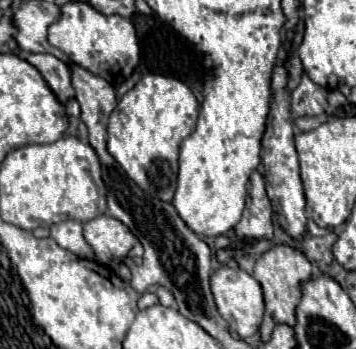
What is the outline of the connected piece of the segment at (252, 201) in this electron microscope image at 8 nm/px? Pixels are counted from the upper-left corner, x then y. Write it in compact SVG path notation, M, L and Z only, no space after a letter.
M253 172L249 178L248 196L242 218L235 226L237 236L251 236L251 238L271 238L273 224L271 224L271 202L265 194L265 177L259 172Z

